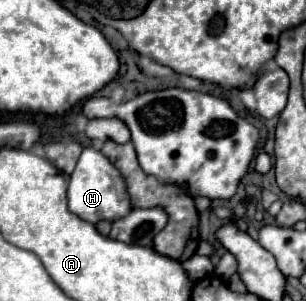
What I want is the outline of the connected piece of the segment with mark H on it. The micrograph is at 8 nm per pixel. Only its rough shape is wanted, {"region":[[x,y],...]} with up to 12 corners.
{"region":[[85,148],[69,180],[69,210],[115,222],[133,210],[125,178]]}

